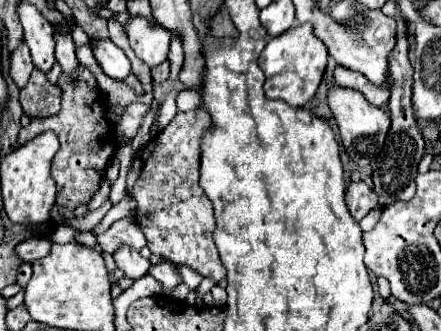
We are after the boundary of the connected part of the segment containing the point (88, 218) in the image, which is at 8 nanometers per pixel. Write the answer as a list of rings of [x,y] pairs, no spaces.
[[[107,199],[99,209],[88,212],[85,216],[79,218],[72,216],[72,218],[68,218],[68,220],[66,220],[66,224],[74,226],[74,228],[76,228],[76,230],[80,230],[80,232],[84,232],[84,230],[92,230],[92,228],[102,220],[111,207],[112,203]]]

